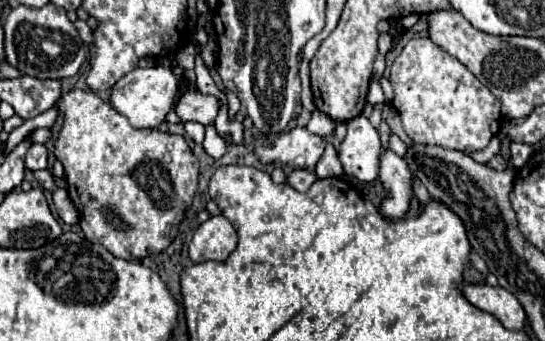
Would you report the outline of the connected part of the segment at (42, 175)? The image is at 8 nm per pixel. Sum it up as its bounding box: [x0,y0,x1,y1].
[33,169,65,192]

